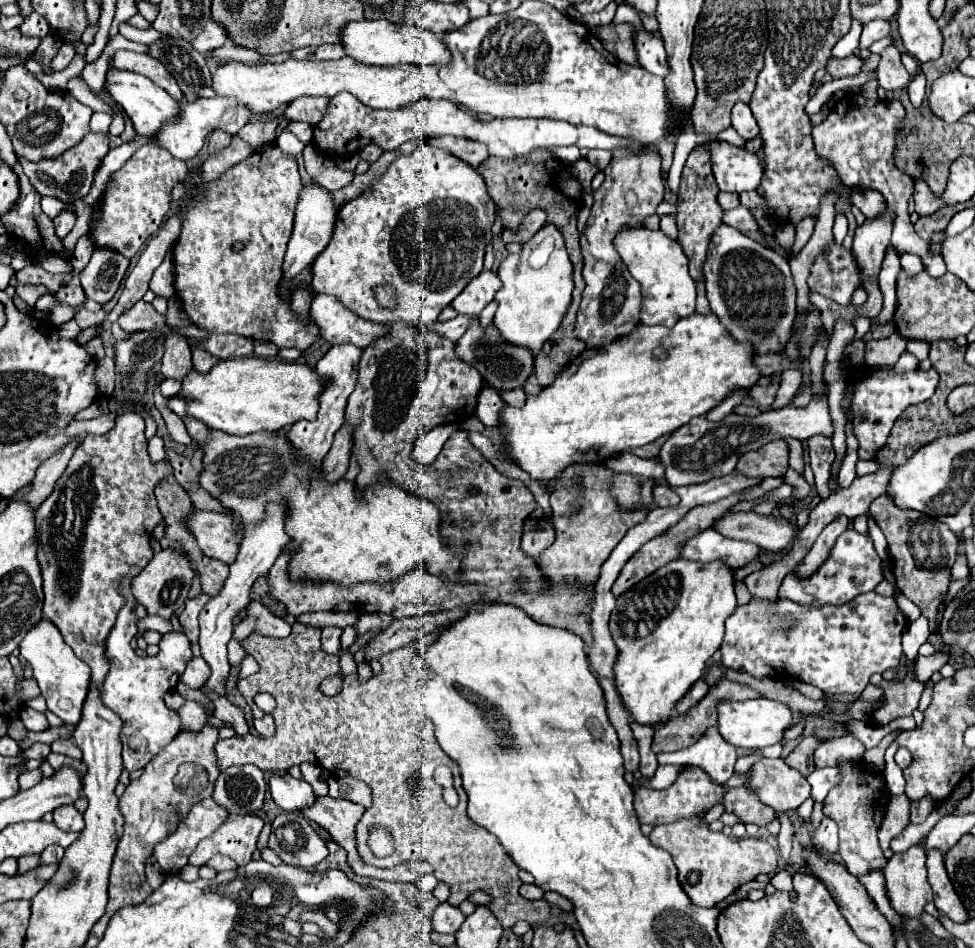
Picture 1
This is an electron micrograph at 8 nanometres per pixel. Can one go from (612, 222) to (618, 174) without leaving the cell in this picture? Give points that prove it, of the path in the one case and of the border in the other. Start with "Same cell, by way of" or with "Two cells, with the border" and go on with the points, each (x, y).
Same cell, by way of (614, 198)

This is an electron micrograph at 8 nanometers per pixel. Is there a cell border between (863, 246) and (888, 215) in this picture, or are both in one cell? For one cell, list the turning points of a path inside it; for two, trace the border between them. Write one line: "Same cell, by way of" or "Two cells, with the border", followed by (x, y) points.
Same cell, by way of (874, 233)

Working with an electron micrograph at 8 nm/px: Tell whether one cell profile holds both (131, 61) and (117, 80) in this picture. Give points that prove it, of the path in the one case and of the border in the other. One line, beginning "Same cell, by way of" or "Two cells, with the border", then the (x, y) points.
Two cells, with the border (114, 67), (118, 70), (135, 72), (150, 78), (152, 82), (166, 90), (174, 100), (182, 102)

